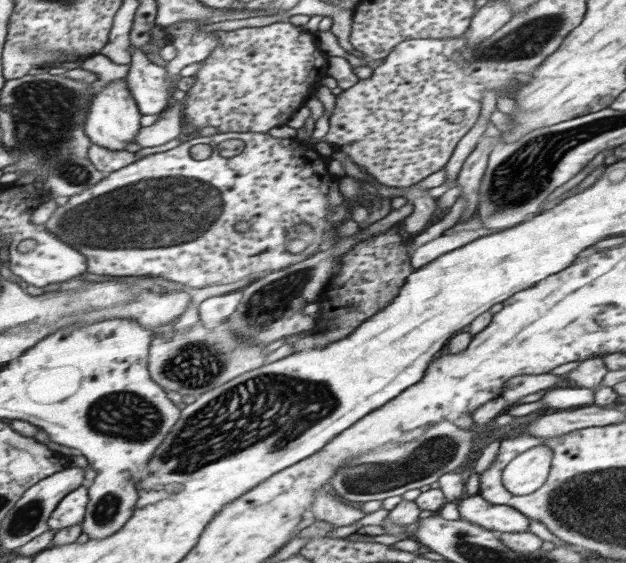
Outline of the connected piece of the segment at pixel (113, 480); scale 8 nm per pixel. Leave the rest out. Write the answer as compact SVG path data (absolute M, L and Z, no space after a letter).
M129 471L100 472L89 490L89 505L83 522L83 532L90 539L107 539L115 535L123 524L131 517L133 505L137 501L134 482Z

